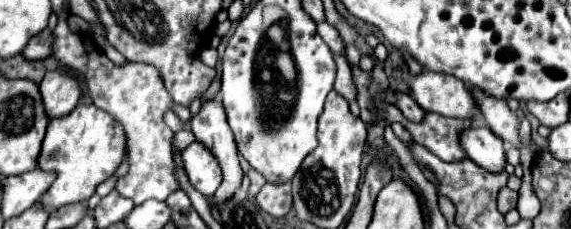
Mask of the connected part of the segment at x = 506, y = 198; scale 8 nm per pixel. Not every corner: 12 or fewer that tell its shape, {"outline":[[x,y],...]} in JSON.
{"outline":[[504,187],[498,195],[498,209],[516,209],[518,193]]}

